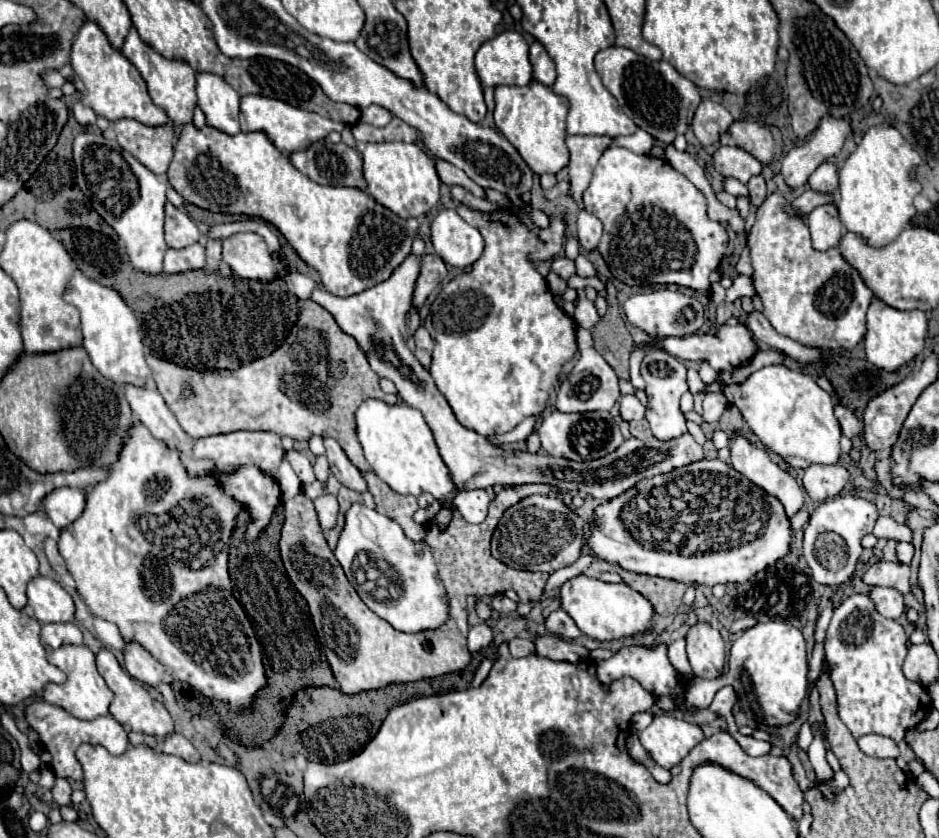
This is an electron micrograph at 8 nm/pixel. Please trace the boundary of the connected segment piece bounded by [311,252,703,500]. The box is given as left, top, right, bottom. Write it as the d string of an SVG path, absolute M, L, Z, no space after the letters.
M411 252L409 258L405 258L405 262L401 262L401 266L397 266L397 270L393 270L393 274L385 282L379 282L377 286L363 290L361 294L341 298L319 288L313 292L311 298L317 304L321 304L327 312L331 312L339 328L345 334L349 334L357 342L357 346L361 346L369 366L379 376L395 382L399 390L397 394L401 394L403 402L423 412L429 428L433 430L439 454L451 472L455 494L461 490L477 490L489 486L517 486L529 482L543 482L549 486L557 486L561 492L581 490L599 500L611 500L615 496L621 496L625 490L633 488L643 478L653 478L657 474L671 472L673 468L681 468L691 462L703 460L703 448L693 440L689 432L669 442L661 442L653 436L647 438L647 442L629 438L613 454L607 454L599 460L571 462L567 458L553 458L543 452L531 454L527 450L503 450L501 446L493 446L489 438L461 426L445 396L437 390L433 376L405 346L405 320L407 312L413 306L413 286L417 282L417 274L421 272L421 262L423 256L415 256Z

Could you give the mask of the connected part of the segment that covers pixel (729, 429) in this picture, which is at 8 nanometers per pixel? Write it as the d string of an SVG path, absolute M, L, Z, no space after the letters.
M731 404L717 422L711 422L711 424L703 422L701 428L703 428L703 432L705 432L707 438L711 438L715 430L723 430L723 432L727 432L727 434L731 436L731 434L735 434L735 432L741 432L741 428L743 428L743 418L741 418L741 412L737 410L737 406Z

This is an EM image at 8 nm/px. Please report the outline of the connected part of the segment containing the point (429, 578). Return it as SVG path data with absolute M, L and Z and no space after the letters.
M351 504L345 514L345 528L339 536L335 558L343 566L349 582L361 596L361 600L383 620L387 620L395 630L401 632L421 632L439 628L447 618L447 592L437 576L437 564L431 550L423 542L413 542L403 534L403 528L385 514L367 508L365 504Z

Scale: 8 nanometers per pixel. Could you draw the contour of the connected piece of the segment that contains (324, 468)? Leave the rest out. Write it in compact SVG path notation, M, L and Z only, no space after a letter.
M317 456L315 458L315 476L321 482L327 480L327 476L329 476L329 464L327 464L327 458L325 456Z

